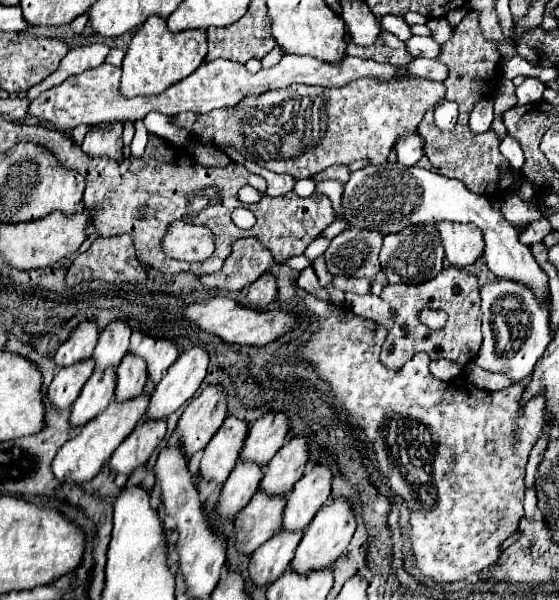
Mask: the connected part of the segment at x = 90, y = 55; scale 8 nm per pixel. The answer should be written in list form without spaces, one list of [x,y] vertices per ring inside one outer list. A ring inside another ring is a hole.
[[[95,43],[95,45],[71,49],[65,55],[65,59],[61,61],[61,65],[59,65],[59,69],[55,73],[51,73],[47,79],[43,79],[41,83],[37,83],[35,87],[31,87],[27,91],[27,99],[35,99],[39,93],[43,93],[45,89],[49,89],[49,87],[65,81],[71,75],[79,75],[79,73],[83,73],[87,69],[99,67],[105,61],[107,53],[109,53],[109,47],[103,45],[103,43]]]

